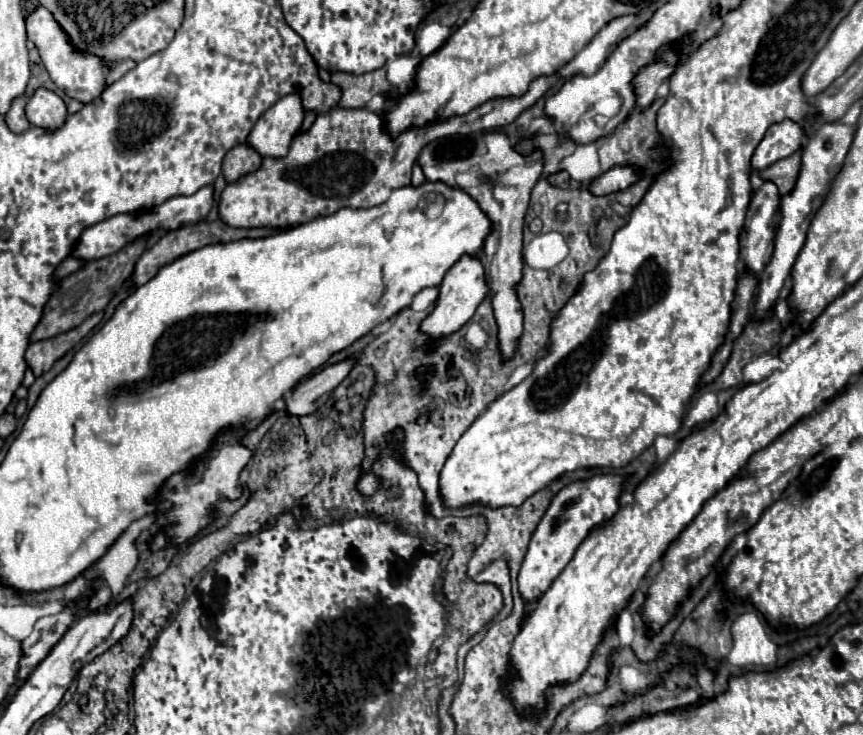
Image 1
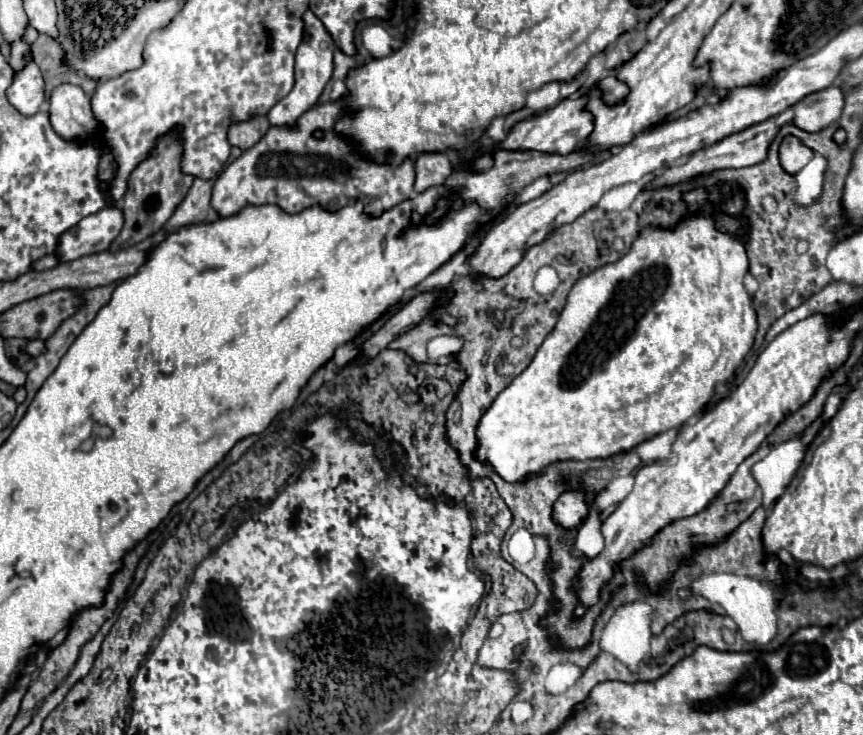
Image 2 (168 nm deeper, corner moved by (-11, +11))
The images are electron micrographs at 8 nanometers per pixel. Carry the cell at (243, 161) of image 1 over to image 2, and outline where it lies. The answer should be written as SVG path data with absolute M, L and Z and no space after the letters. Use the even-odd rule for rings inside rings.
M252 116L250 120L234 122L228 128L228 142L232 146L248 150L262 138L262 134L266 134L268 128L270 128L270 122L266 116Z

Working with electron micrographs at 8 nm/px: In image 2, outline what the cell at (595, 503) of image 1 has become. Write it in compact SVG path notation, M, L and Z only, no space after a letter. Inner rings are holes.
M566 492L554 504L554 520L566 530L576 530L588 518L592 504L586 502L582 492Z

